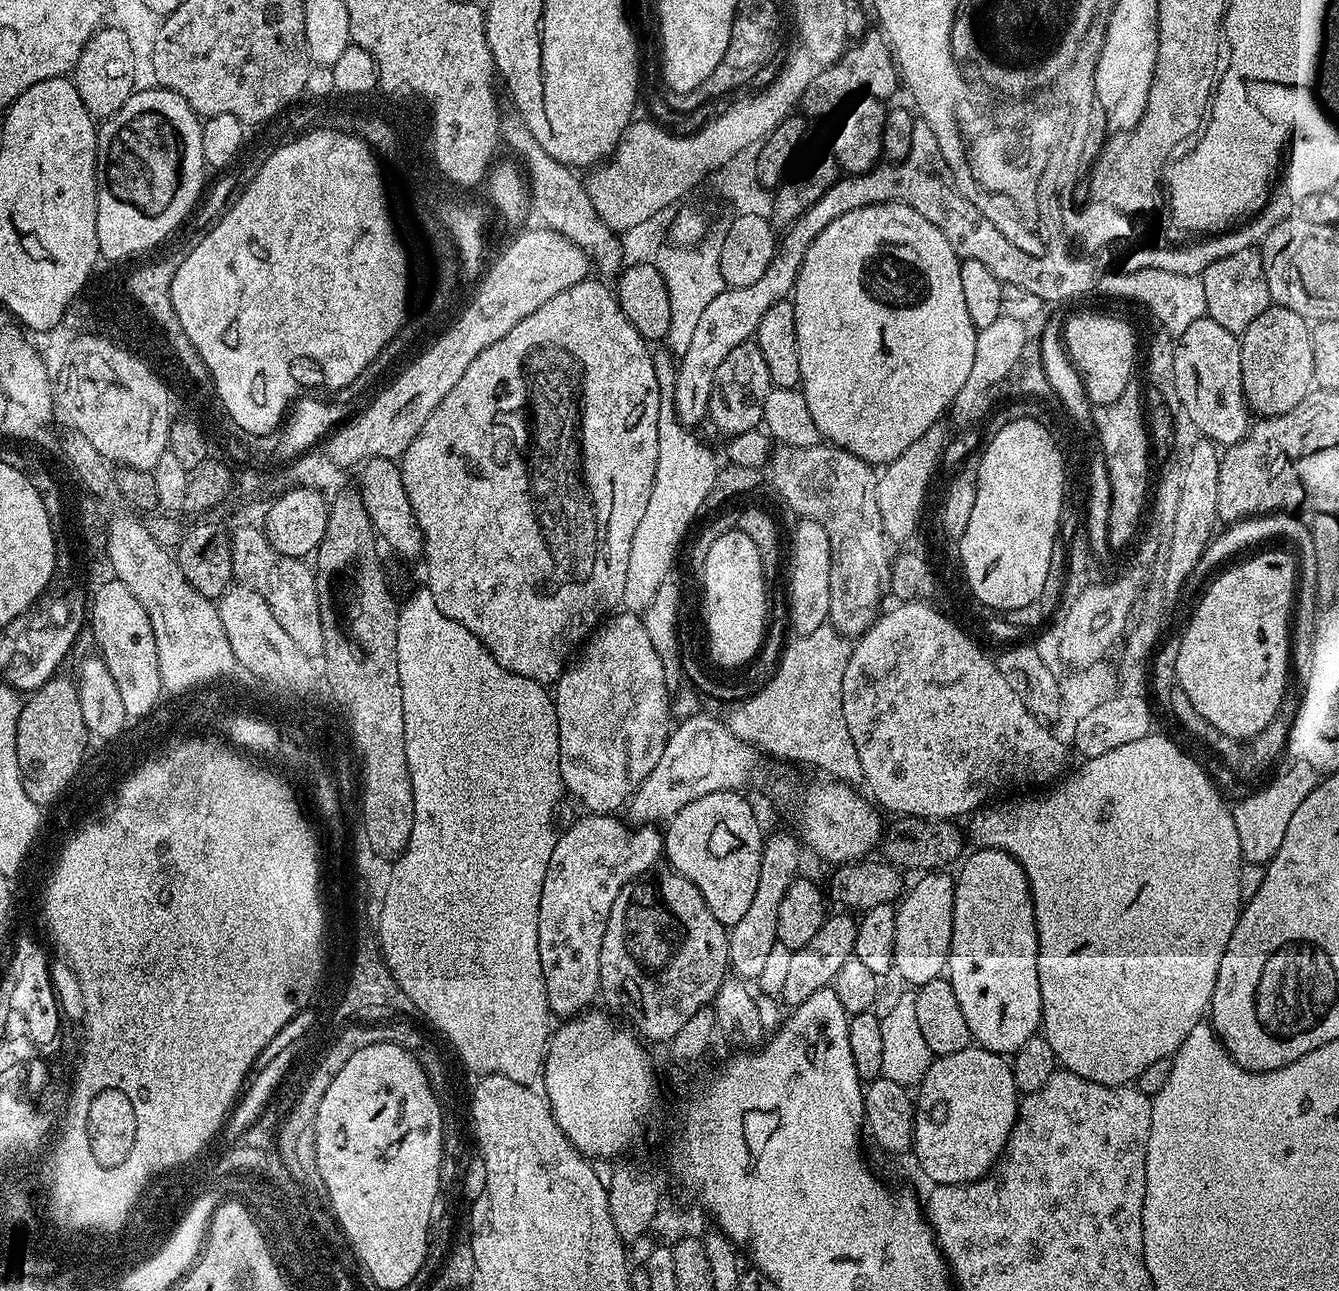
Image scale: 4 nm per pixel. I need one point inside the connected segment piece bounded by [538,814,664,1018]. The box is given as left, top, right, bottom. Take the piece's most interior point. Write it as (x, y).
(597, 856)

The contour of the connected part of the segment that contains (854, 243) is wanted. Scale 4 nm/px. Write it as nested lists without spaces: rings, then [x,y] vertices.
[[[871,204],[834,218],[834,222],[826,225],[805,249],[790,293],[798,391],[804,397],[813,426],[829,445],[844,449],[869,466],[883,466],[898,458],[898,454],[902,454],[910,442],[922,438],[924,431],[943,417],[943,408],[953,403],[952,395],[955,397],[959,393],[962,373],[966,368],[966,352],[960,349],[961,321],[950,302],[945,265],[940,265],[936,257],[937,249],[928,240],[924,241],[923,234],[914,225],[899,220],[892,212],[895,211],[889,205]]]

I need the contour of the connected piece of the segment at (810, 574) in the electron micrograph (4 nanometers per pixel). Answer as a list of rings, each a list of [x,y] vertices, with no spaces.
[[[803,518],[795,521],[796,529],[792,532],[792,553],[786,556],[786,576],[788,572],[788,616],[792,619],[793,633],[805,636],[818,630],[823,624],[829,623],[830,610],[830,566],[832,565],[832,551],[830,538],[826,538],[826,530],[818,526],[818,522]]]

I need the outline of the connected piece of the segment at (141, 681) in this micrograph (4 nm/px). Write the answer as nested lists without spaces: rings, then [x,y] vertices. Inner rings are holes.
[[[109,578],[96,588],[90,596],[90,625],[97,639],[98,655],[114,678],[122,703],[129,718],[147,716],[161,703],[162,674],[158,666],[158,642],[154,642],[154,626],[150,626],[150,614],[142,610],[142,602],[126,590],[118,579]]]

